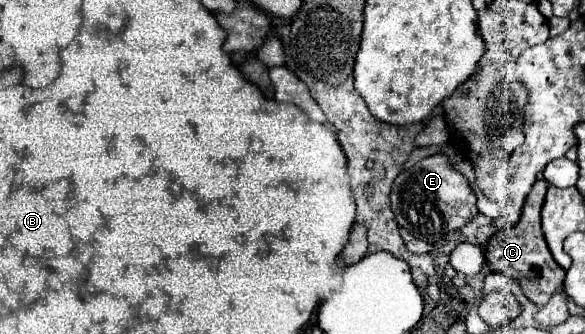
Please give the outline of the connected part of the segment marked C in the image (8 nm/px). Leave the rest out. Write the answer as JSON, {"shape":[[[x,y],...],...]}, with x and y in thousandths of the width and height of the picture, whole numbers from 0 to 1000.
{"shape":[[[930,536],[916,542],[906,584],[896,602],[885,668],[844,698],[831,734],[831,781],[848,811],[865,817],[879,841],[885,841],[885,853],[892,847],[892,871],[920,919],[930,919],[937,907],[937,895],[944,889],[944,877],[964,859],[964,823],[968,823],[968,811],[957,793],[950,793],[950,781],[944,775],[933,716],[930,716],[930,698],[926,698],[926,680],[923,680],[923,626],[930,608],[933,560],[937,560],[937,548]]]}

